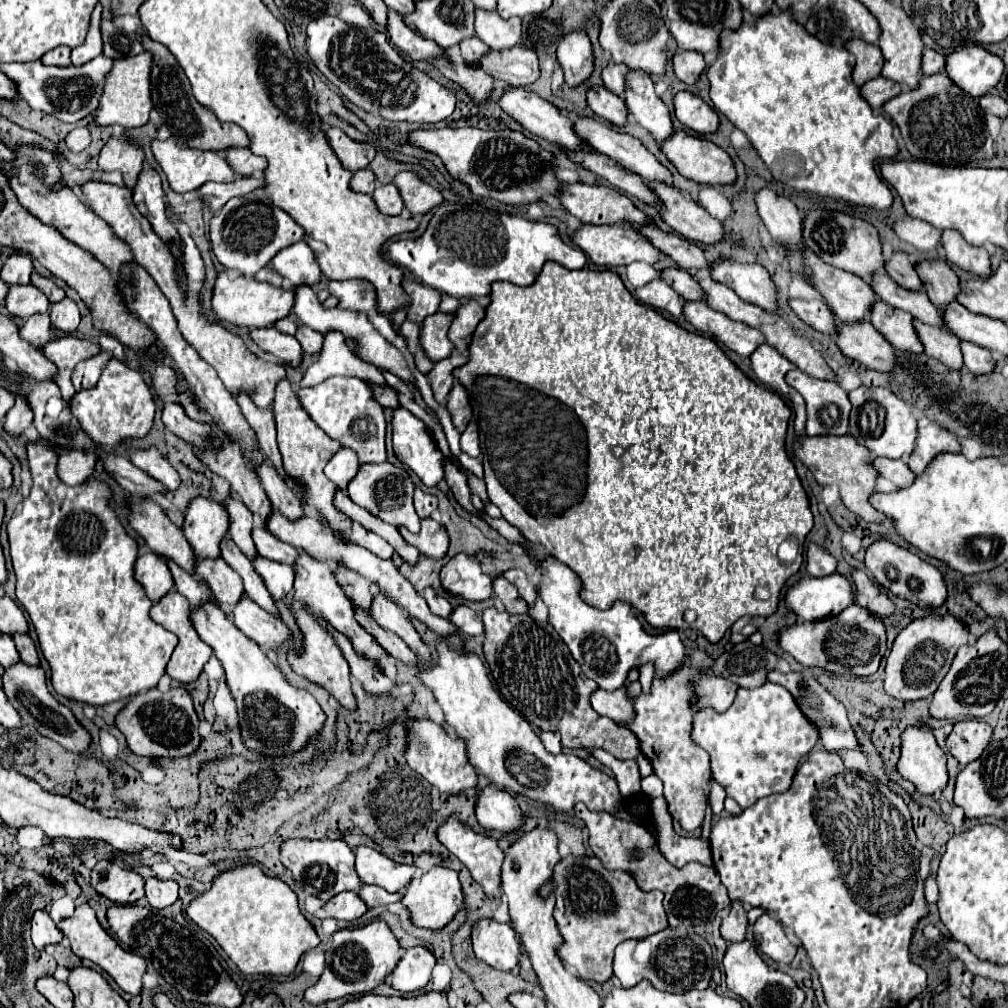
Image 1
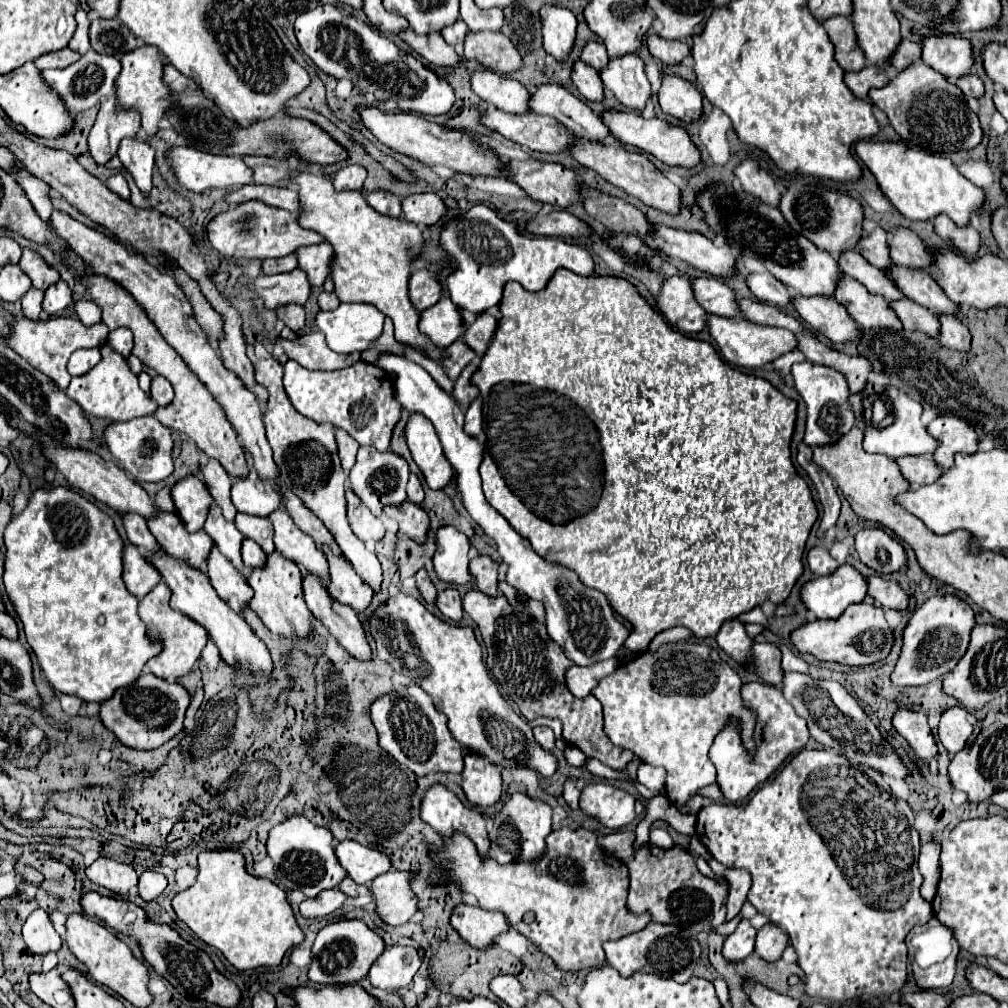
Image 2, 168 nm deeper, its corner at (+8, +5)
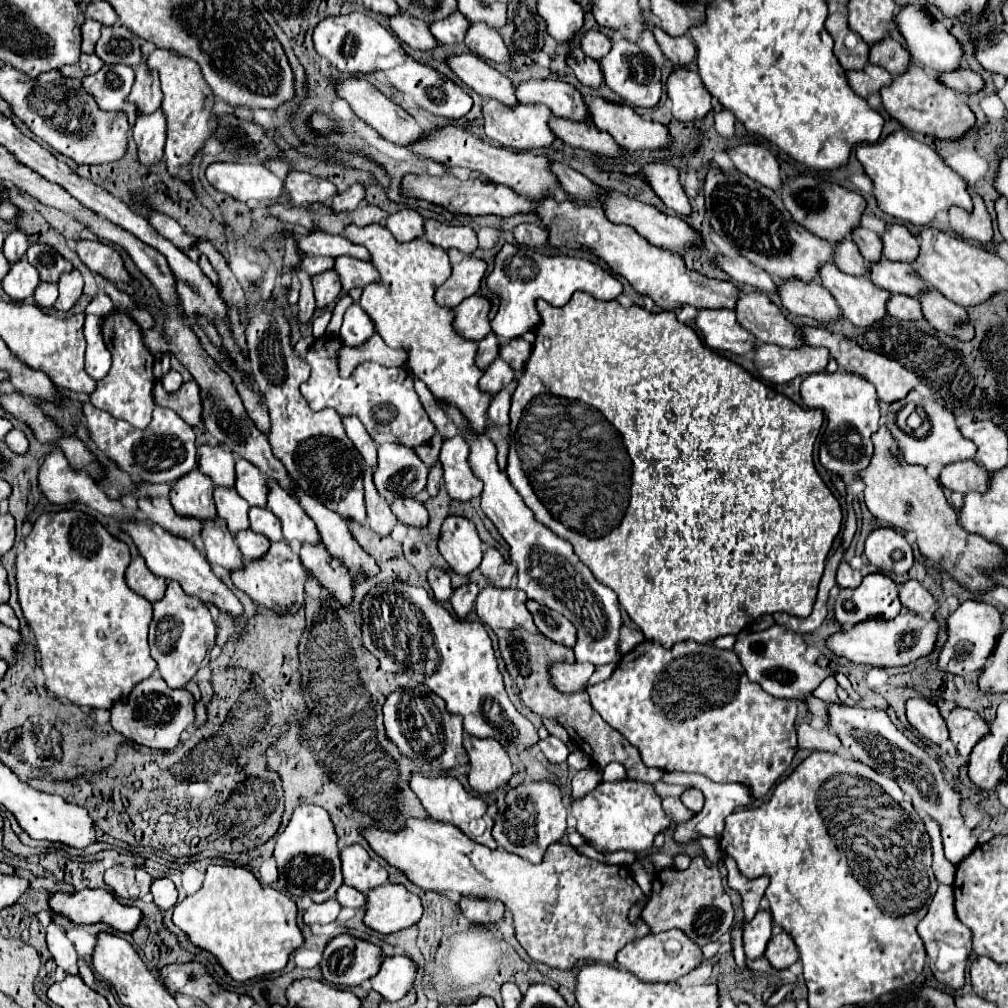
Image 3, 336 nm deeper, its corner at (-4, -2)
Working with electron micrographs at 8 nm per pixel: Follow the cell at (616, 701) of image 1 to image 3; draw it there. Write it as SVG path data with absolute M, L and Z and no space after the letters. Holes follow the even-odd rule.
M553 663L553 667L549 667L549 677L559 691L575 693L579 689L585 689L585 683L593 671L595 667L591 663Z

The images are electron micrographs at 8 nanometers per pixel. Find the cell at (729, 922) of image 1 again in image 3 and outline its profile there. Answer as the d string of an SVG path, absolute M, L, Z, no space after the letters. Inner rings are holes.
M723 857L725 867L729 871L727 875L727 883L731 889L735 889L741 899L743 899L743 909L745 909L745 921L751 921L759 909L759 901L769 885L767 877L759 877L759 879L747 879L745 875L741 875L741 871L737 869L737 863L731 857Z

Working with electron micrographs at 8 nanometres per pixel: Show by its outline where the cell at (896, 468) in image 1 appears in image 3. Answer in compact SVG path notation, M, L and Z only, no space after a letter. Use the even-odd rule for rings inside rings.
M959 461L941 469L939 483L951 491L969 493L969 491L987 491L989 473L977 461Z

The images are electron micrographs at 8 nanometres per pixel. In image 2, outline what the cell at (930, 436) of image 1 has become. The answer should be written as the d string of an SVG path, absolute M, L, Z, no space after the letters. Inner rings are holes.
M939 416L929 422L927 432L939 442L937 450L931 454L939 468L953 466L953 454L973 454L977 452L977 434L975 430L961 418L955 416Z

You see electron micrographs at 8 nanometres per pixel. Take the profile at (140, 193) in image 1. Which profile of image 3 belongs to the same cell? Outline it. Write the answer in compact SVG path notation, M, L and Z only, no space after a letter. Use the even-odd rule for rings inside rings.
M161 107L153 115L137 115L133 139L139 147L139 161L143 165L153 165L163 159L165 131L165 113L161 111Z

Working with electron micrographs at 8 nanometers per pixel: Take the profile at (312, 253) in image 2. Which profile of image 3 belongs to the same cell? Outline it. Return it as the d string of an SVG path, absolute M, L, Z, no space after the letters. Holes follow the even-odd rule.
M337 257L335 271L341 275L343 293L347 293L353 287L367 287L369 283L379 281L379 271L373 267L373 263L355 259L355 257Z

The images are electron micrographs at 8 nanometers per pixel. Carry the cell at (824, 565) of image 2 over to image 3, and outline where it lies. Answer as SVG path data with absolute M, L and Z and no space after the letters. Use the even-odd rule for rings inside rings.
M841 561L837 569L837 585L843 589L855 589L857 585L861 585L861 581L863 581L861 571L855 571L845 561Z

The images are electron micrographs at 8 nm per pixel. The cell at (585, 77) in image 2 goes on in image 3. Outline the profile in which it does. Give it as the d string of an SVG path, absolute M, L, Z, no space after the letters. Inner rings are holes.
M573 47L571 55L567 57L567 65L573 69L575 77L583 83L583 85L589 85L589 87L599 87L601 81L603 81L603 75L601 75L601 67L597 61L589 59L579 47Z

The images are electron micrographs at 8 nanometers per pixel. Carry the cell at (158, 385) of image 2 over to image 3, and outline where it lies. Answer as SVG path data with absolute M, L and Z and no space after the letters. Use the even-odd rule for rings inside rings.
M169 369L169 371L163 375L161 383L163 383L163 387L165 387L169 393L175 393L175 391L183 385L183 379L181 379L181 373Z

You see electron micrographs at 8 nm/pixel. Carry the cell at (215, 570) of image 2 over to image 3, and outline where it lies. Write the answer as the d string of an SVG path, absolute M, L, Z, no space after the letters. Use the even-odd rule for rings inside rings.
M221 517L203 521L205 531L201 531L207 551L207 561L219 563L221 567L233 571L243 567L239 547L235 543L235 537L229 535L229 529L225 527L225 521Z

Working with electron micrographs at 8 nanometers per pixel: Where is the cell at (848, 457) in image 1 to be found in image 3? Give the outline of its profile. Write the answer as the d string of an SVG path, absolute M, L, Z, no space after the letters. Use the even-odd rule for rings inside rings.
M885 425L879 427L879 431L873 435L873 445L875 455L869 467L859 475L867 485L865 503L873 517L885 521L895 529L917 533L917 545L921 553L931 563L947 569L967 589L973 591L975 587L995 587L997 583L989 577L989 571L993 567L1005 567L1005 551L985 537L965 531L957 523L957 511L947 503L943 487L937 483L937 479L927 475L925 467L909 465L905 463L905 459L901 459L901 451L897 451L897 441Z

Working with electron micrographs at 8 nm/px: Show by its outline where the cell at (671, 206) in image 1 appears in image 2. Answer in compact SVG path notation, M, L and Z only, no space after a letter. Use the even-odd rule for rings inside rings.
M577 140L577 144L573 146L571 150L571 156L587 166L587 168L593 168L599 176L603 176L607 182L611 182L613 186L625 190L627 194L639 198L645 206L649 208L655 208L655 210L661 210L665 214L671 214L671 216L677 216L681 212L681 190L669 182L661 170L649 162L643 154L631 154L615 144L599 144L599 142L587 142L587 140Z

